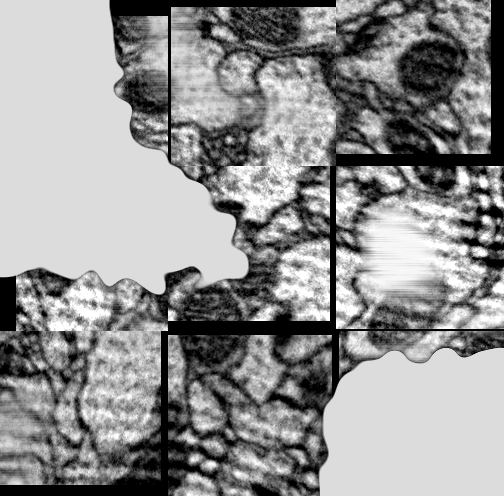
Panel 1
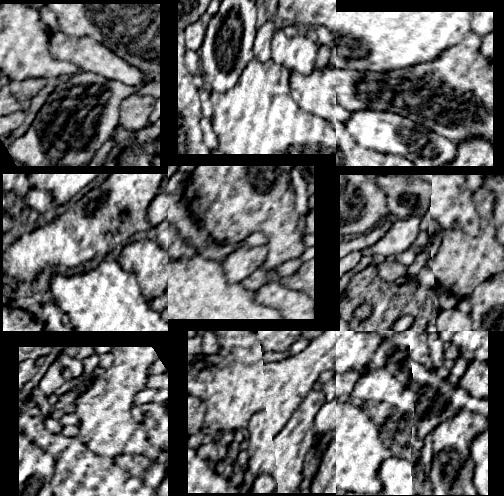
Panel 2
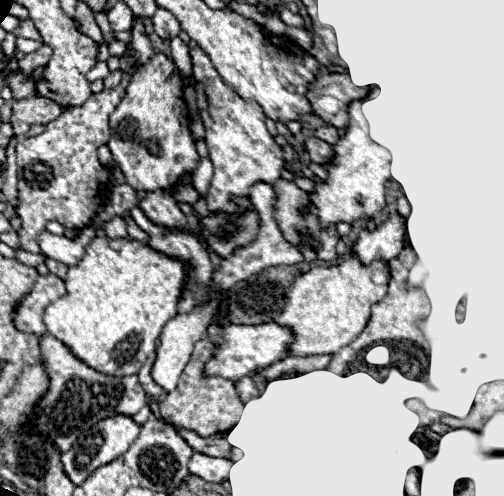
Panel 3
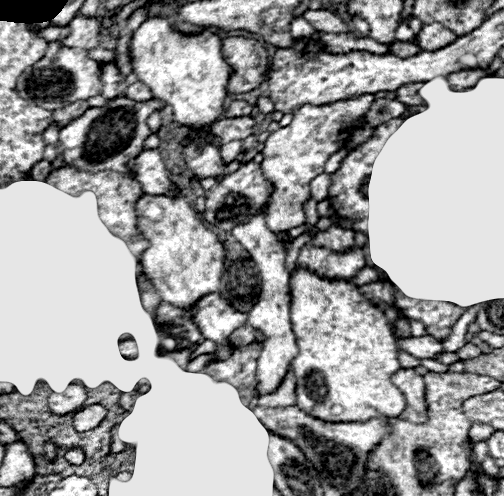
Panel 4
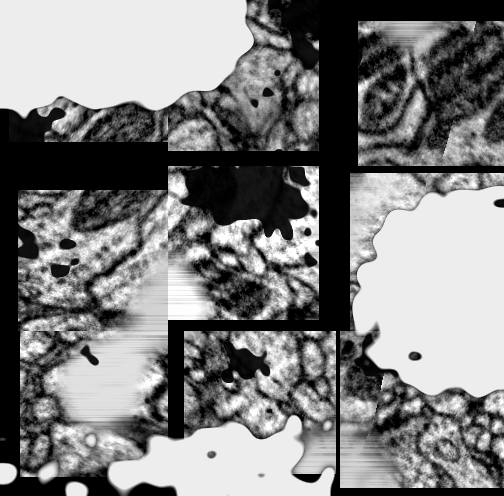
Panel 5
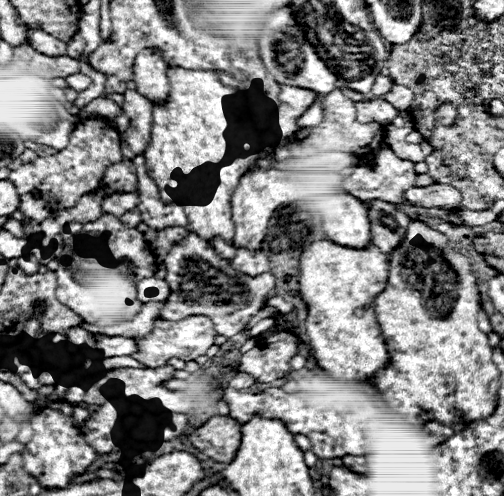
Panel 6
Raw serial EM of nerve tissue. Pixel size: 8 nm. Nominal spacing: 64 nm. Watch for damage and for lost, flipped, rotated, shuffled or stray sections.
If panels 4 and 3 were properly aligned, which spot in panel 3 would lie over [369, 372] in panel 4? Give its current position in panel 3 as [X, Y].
[95, 302]

